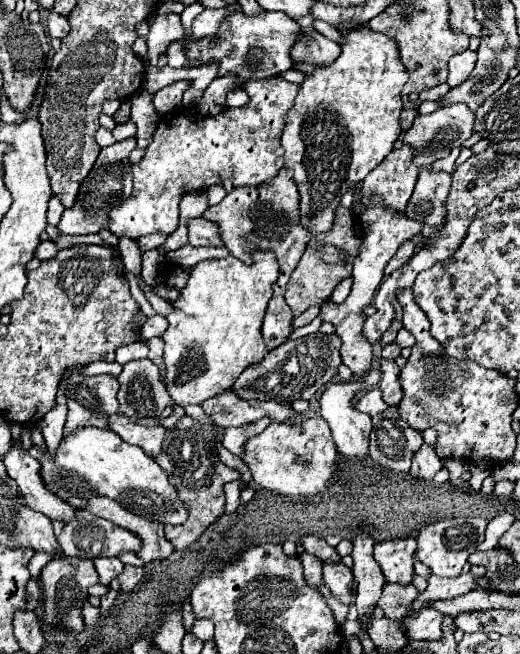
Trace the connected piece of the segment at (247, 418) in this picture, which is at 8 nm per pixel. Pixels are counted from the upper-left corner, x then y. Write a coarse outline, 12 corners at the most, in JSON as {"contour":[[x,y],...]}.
{"contour":[[232,390],[202,402],[216,426],[264,416],[286,422],[296,412],[278,402],[242,400]]}

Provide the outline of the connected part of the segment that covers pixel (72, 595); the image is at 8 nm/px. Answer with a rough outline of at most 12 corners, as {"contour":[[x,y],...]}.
{"contour":[[58,556],[42,568],[44,622],[84,628],[92,560]]}

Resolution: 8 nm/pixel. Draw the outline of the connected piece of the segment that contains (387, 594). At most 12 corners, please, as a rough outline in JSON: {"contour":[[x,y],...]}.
{"contour":[[386,584],[378,606],[388,620],[402,620],[420,592]]}

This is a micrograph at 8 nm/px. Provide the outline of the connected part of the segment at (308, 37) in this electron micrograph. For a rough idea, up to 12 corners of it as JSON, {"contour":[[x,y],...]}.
{"contour":[[314,28],[290,50],[294,62],[334,62],[340,54],[336,42],[324,38]]}

